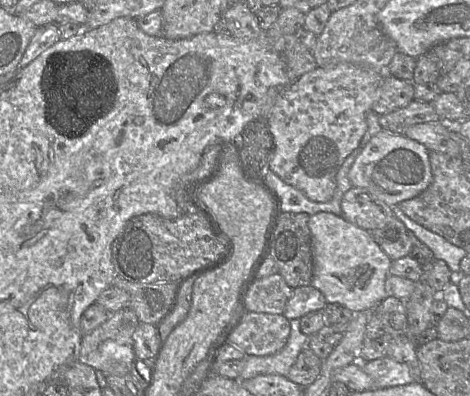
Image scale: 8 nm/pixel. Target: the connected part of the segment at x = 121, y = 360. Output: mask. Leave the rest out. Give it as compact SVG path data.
M130 307L110 313L105 322L83 336L79 361L102 371L105 376L123 376L130 373L136 358L132 336L139 323L137 315Z

